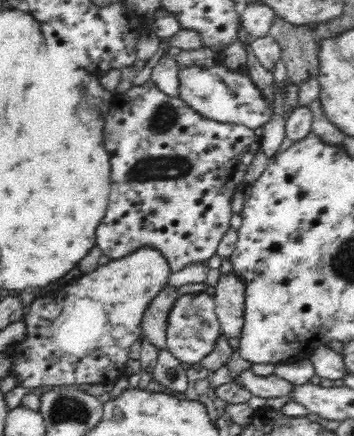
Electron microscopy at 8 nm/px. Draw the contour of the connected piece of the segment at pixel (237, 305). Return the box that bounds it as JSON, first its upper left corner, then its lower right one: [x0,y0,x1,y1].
[214,272,245,337]

